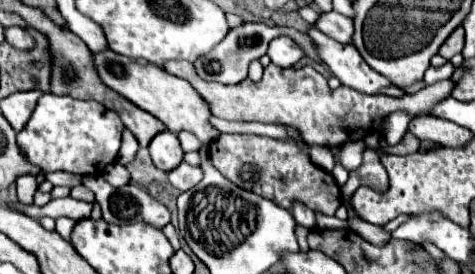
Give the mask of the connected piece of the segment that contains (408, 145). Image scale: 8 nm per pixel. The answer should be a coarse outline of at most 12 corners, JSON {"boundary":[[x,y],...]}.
{"boundary":[[411,133],[394,146],[382,139],[379,147],[388,154],[407,155],[418,151],[420,140]]}

